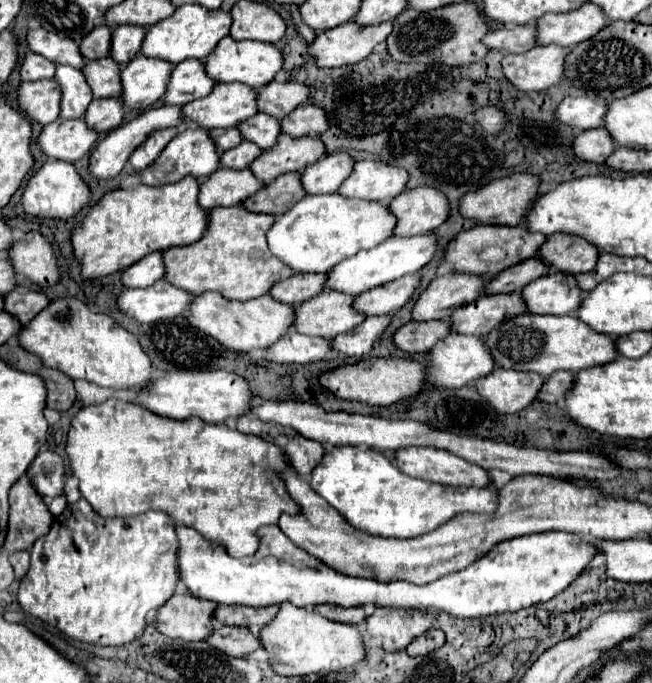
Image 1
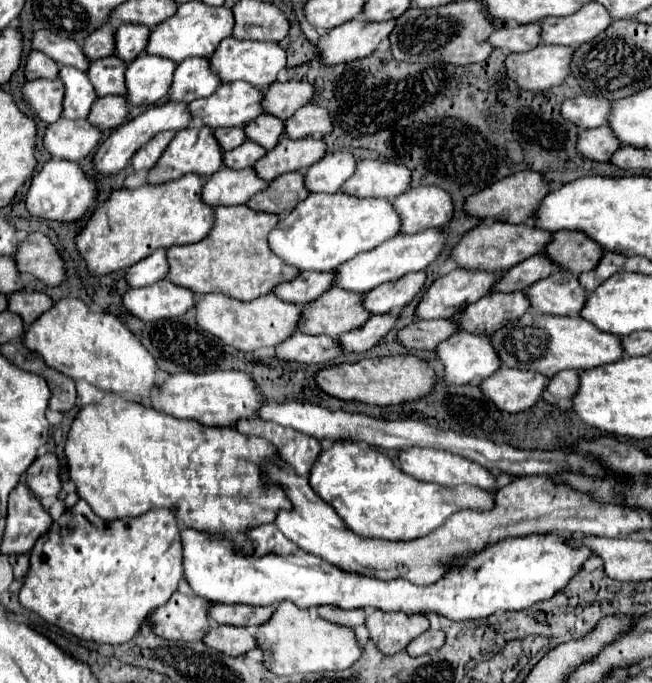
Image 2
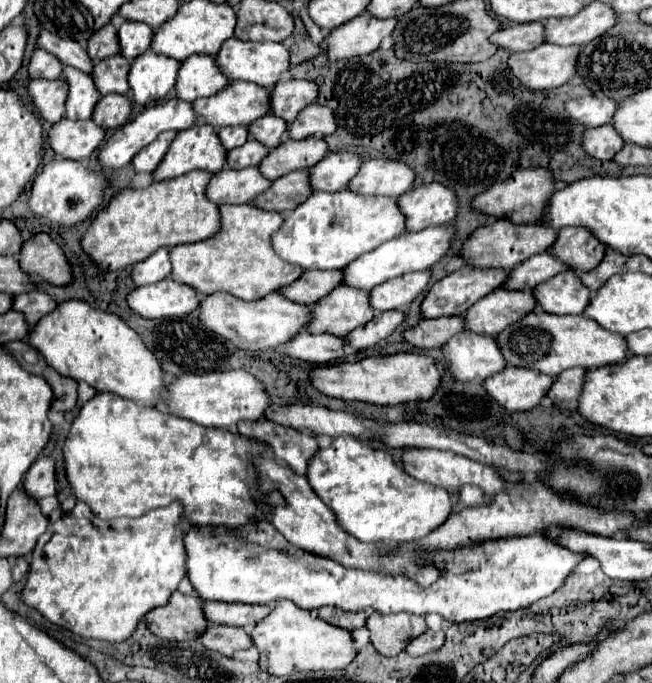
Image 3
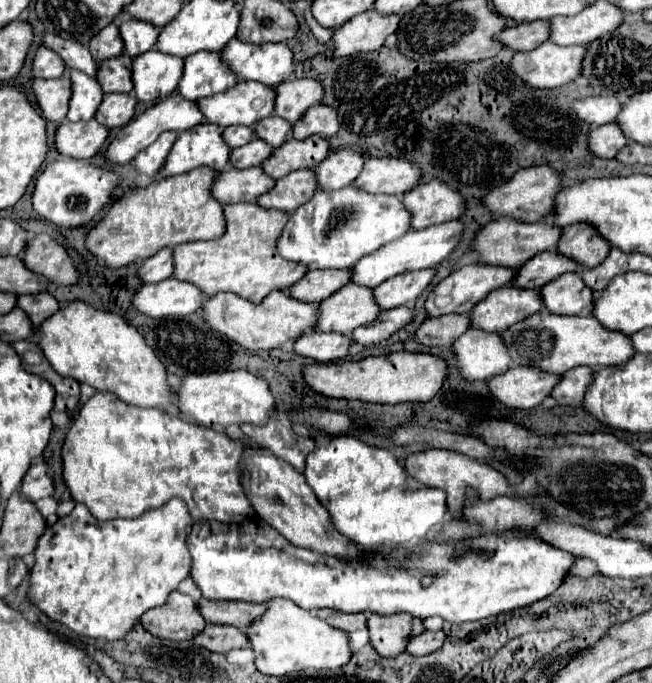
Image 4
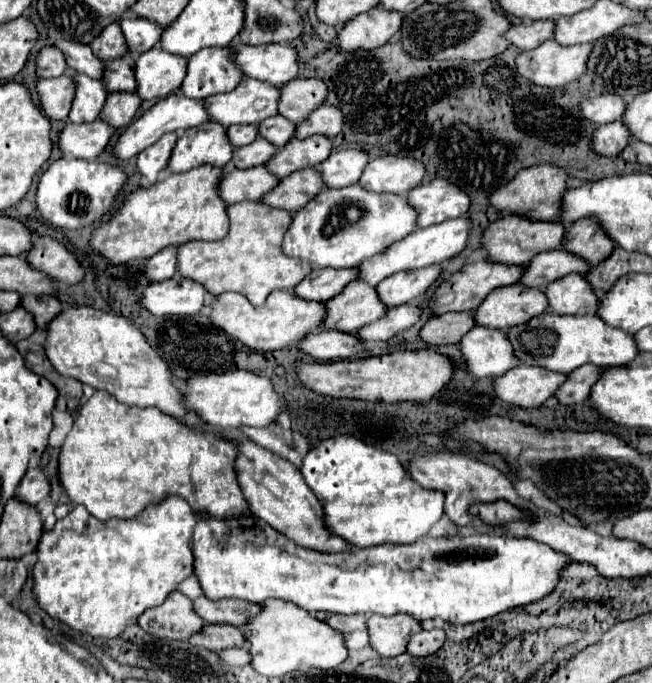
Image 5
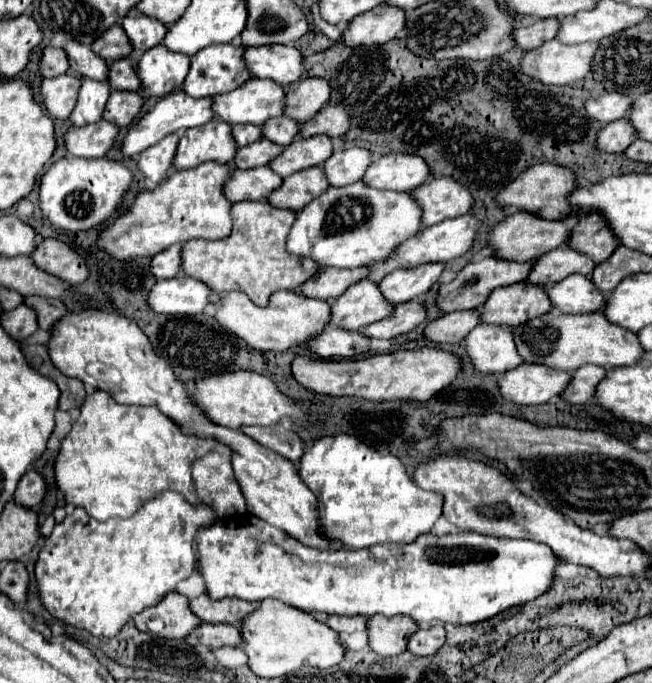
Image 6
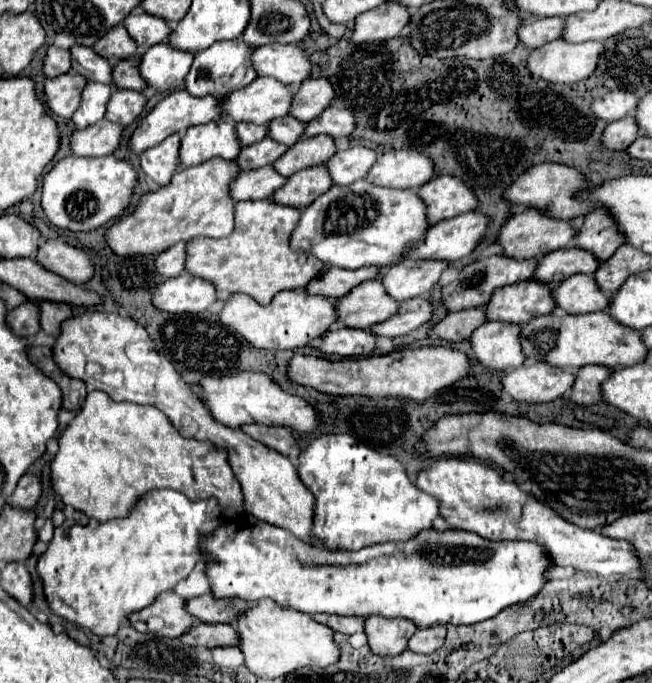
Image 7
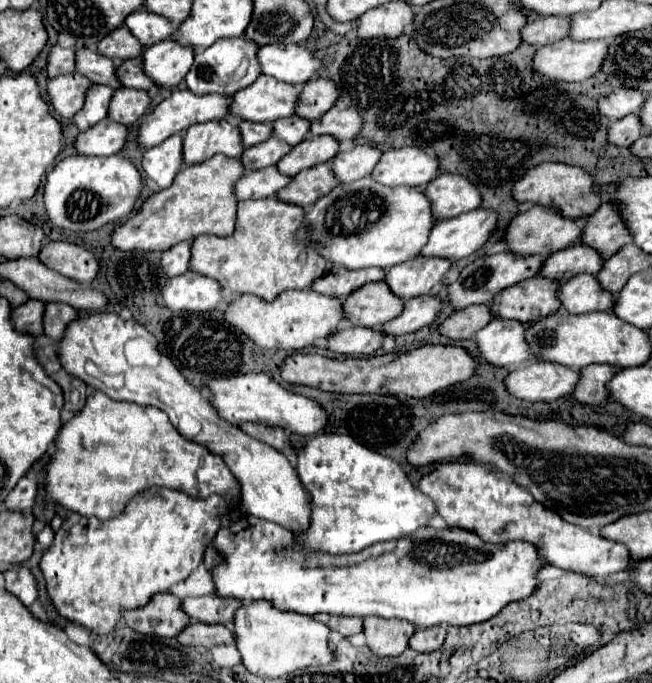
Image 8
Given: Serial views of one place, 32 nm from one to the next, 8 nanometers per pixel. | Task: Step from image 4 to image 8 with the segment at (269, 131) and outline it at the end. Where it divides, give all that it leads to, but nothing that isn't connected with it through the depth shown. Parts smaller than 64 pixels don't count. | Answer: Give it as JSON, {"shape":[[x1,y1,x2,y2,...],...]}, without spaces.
{"shape":[[288,116,288,118,272,122,272,134,274,134,274,138,284,140,290,146,296,146,300,140,304,140,308,126,310,126,310,122,298,118,298,116]]}

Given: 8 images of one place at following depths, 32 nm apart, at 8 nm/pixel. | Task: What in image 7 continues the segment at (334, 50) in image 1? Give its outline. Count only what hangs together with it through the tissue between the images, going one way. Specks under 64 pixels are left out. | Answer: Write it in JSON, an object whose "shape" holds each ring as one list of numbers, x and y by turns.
{"shape":[[386,2,374,10,368,10,366,14,360,14,354,20,354,26,350,30,350,42,362,44,362,42,384,42,390,38,396,38,400,30,408,24,408,10,400,4]]}

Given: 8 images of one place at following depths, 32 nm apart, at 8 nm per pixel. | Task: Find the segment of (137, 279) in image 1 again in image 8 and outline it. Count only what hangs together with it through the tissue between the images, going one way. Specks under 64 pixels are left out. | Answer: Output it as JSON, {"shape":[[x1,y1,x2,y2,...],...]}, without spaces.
{"shape":[[180,242,162,254,160,268,164,270,166,276,180,276,182,272,188,270,188,260,190,260,190,242]]}

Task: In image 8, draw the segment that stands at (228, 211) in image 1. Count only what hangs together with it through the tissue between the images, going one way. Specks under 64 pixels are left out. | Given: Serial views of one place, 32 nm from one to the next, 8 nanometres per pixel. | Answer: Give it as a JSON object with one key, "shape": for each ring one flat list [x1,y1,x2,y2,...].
{"shape":[[276,198,238,202,236,230,232,236,198,236,190,244,190,270,212,278,224,290,252,294,264,302,274,300,284,290,310,288,312,280,326,274,330,264,312,248,294,244,294,232,302,224,302,208]]}

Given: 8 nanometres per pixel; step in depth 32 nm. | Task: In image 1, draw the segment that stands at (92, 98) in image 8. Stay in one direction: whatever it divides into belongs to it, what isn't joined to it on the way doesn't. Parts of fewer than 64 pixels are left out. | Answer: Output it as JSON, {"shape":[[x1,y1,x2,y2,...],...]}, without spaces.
{"shape":[[62,64,62,66,56,66,54,80,62,90,60,118,82,118,92,100,90,86,86,84,82,72]]}

